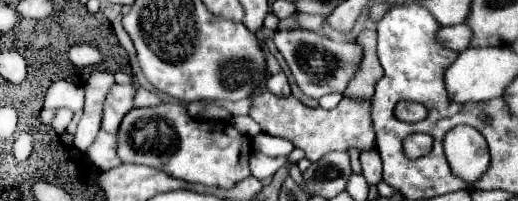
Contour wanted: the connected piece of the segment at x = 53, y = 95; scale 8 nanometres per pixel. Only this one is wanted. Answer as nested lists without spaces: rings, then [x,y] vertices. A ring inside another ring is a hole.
[[[57,80],[53,82],[47,92],[45,92],[45,102],[43,102],[43,108],[71,108],[73,112],[81,110],[83,108],[83,90],[71,82],[65,82],[65,80]]]

